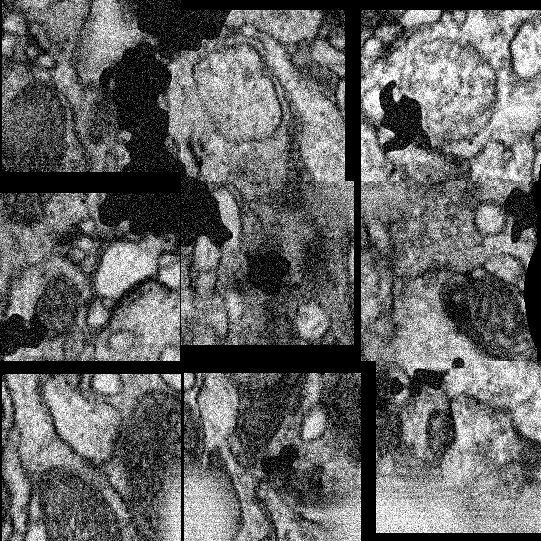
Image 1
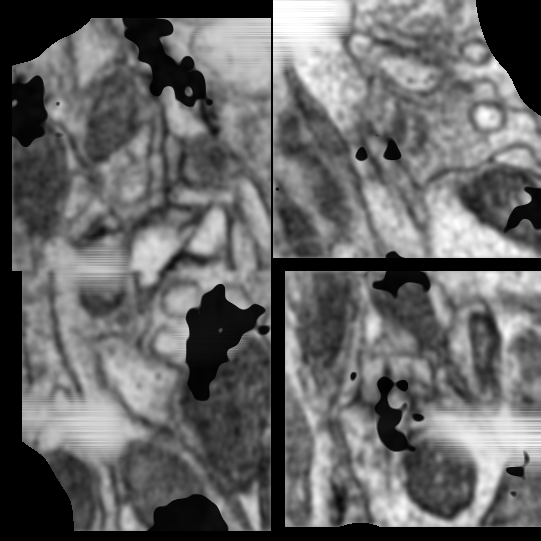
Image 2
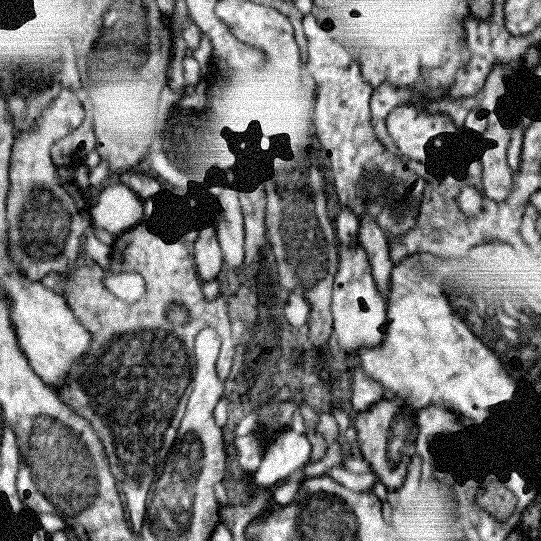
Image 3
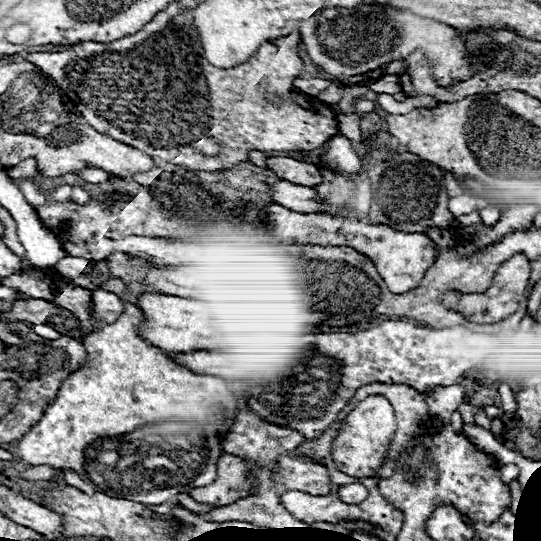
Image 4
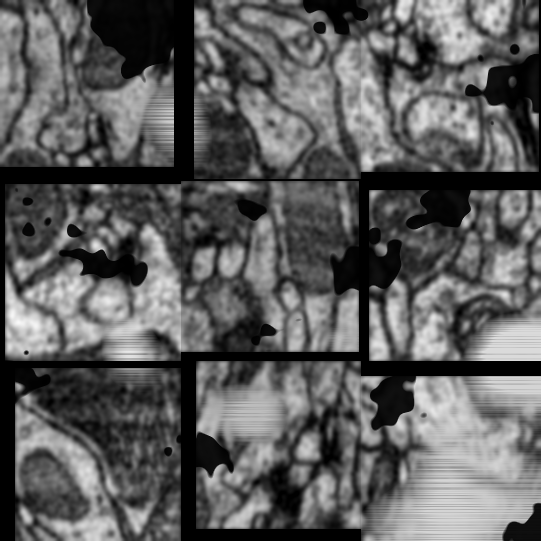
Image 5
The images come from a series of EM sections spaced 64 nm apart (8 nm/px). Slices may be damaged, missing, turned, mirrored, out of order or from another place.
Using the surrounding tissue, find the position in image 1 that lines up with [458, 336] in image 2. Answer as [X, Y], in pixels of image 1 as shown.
[413, 428]

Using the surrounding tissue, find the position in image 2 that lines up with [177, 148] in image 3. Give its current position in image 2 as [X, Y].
[193, 173]

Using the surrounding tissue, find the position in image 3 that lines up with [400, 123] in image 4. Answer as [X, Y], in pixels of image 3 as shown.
[124, 156]

